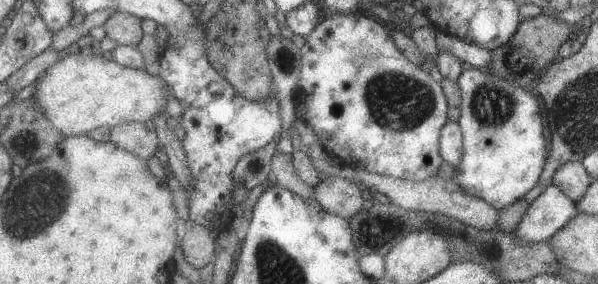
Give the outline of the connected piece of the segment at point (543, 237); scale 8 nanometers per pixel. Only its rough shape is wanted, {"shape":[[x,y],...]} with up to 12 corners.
{"shape":[[548,185],[514,230],[524,244],[550,241],[579,213]]}

